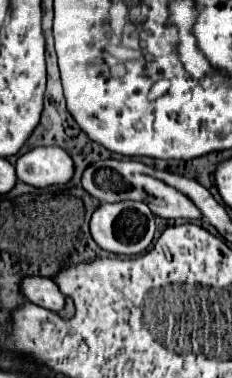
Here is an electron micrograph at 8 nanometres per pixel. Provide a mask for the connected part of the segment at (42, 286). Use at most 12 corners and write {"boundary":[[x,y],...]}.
{"boundary":[[25,276],[19,284],[25,300],[53,312],[65,304],[55,282]]}

